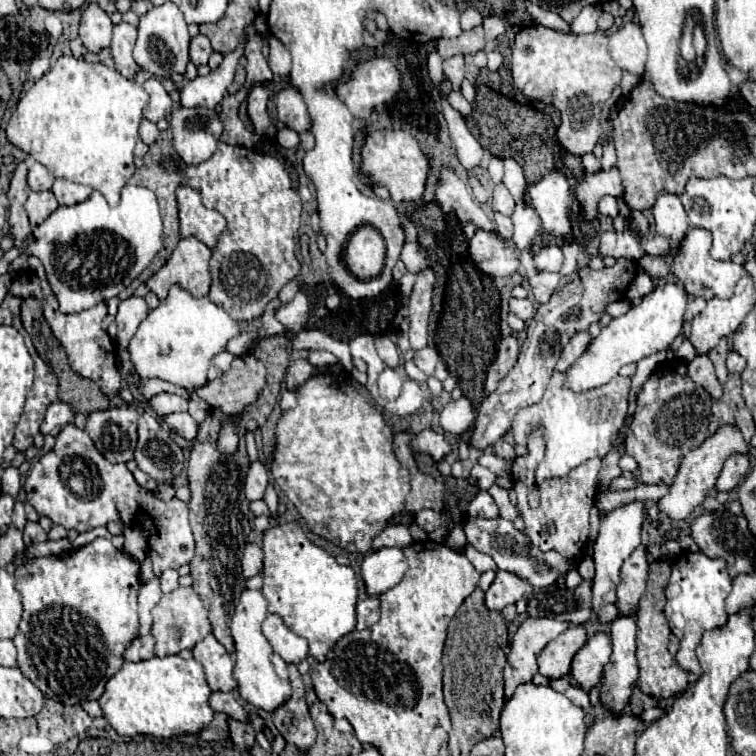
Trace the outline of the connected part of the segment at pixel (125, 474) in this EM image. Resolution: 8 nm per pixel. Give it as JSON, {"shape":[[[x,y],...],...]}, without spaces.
{"shape":[[[67,424],[59,432],[53,450],[43,454],[35,462],[35,466],[29,470],[29,476],[25,480],[25,494],[27,494],[29,504],[41,516],[51,518],[53,524],[59,524],[67,530],[75,528],[77,532],[85,532],[85,530],[91,530],[95,526],[107,526],[107,522],[111,522],[111,520],[115,520],[115,522],[121,520],[127,526],[131,526],[131,524],[143,526],[149,532],[149,538],[151,538],[149,558],[153,562],[153,572],[157,576],[167,568],[179,568],[183,564],[189,564],[195,556],[195,540],[193,540],[193,532],[191,532],[191,526],[189,526],[189,508],[187,508],[187,504],[181,502],[179,498],[171,498],[171,500],[163,502],[153,492],[139,486],[125,464],[111,464],[109,460],[105,460],[97,452],[97,448],[93,446],[87,432],[79,430],[75,424]]]}

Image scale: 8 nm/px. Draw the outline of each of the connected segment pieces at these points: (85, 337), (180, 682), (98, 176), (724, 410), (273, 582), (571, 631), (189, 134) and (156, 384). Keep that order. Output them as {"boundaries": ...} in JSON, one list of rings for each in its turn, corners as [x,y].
{"boundaries":[[[[47,280],[41,282],[41,304],[43,304],[43,314],[45,314],[45,322],[49,324],[53,336],[59,340],[59,344],[63,346],[65,354],[67,354],[69,364],[77,374],[81,374],[83,378],[93,380],[99,390],[111,398],[119,394],[121,388],[121,376],[117,370],[117,356],[115,356],[115,346],[109,338],[107,332],[103,332],[101,322],[107,316],[107,305],[99,302],[89,310],[83,310],[79,314],[63,314],[59,312],[59,304],[57,298],[49,286]]],[[[167,656],[167,658],[149,658],[143,662],[125,662],[121,670],[107,682],[103,696],[99,698],[99,704],[105,712],[107,722],[113,726],[113,730],[121,736],[137,736],[137,734],[149,734],[157,738],[169,738],[169,736],[181,736],[181,734],[199,734],[209,726],[213,720],[213,708],[209,706],[209,684],[203,674],[203,666],[191,658],[183,660],[181,656]]],[[[61,56],[19,100],[7,124],[13,146],[47,166],[55,178],[99,190],[109,206],[119,204],[121,188],[135,172],[133,148],[149,94],[135,80],[123,78],[105,64],[87,64],[75,56]]],[[[673,358],[659,364],[637,398],[637,410],[627,434],[627,454],[637,460],[639,478],[643,484],[671,484],[683,456],[713,436],[719,426],[747,426],[751,420],[751,412],[741,396],[739,374],[729,374],[723,398],[715,402],[689,378],[687,364],[679,358]]],[[[289,522],[289,524],[279,524],[275,528],[269,528],[263,536],[263,594],[269,600],[269,612],[277,614],[283,618],[285,626],[293,630],[297,636],[305,638],[309,642],[309,656],[315,658],[317,662],[323,662],[327,652],[335,646],[335,642],[355,630],[355,602],[357,602],[357,576],[353,568],[341,566],[335,562],[331,554],[327,554],[323,548],[315,546],[313,542],[307,540],[305,532],[301,530],[299,524]]],[[[571,624],[561,636],[557,636],[553,642],[549,642],[545,646],[545,650],[541,650],[541,654],[537,656],[539,662],[539,672],[553,680],[553,678],[561,678],[565,674],[569,674],[571,668],[571,660],[575,656],[575,652],[587,642],[587,632],[583,626],[575,626]]],[[[179,108],[171,114],[173,146],[185,164],[211,158],[223,132],[219,114],[209,108]]],[[[141,378],[139,380],[139,392],[143,394],[145,400],[151,400],[159,392],[173,392],[173,394],[179,394],[179,396],[187,398],[187,390],[185,388],[179,388],[179,386],[171,384],[171,382],[159,380],[159,378]]]]}

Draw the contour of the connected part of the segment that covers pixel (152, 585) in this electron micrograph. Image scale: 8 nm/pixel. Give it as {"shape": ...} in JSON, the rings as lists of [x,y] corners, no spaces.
{"shape":[[[151,580],[145,582],[139,590],[139,620],[141,620],[141,630],[139,634],[145,636],[151,630],[151,608],[159,602],[161,598],[161,588],[159,588],[159,580]]]}

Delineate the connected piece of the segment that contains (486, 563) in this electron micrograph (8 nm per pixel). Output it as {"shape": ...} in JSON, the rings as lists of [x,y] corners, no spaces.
{"shape":[[[467,546],[465,556],[469,558],[469,562],[471,562],[475,568],[495,568],[493,558],[489,558],[489,554],[481,554],[481,552],[477,552],[473,546]]]}

